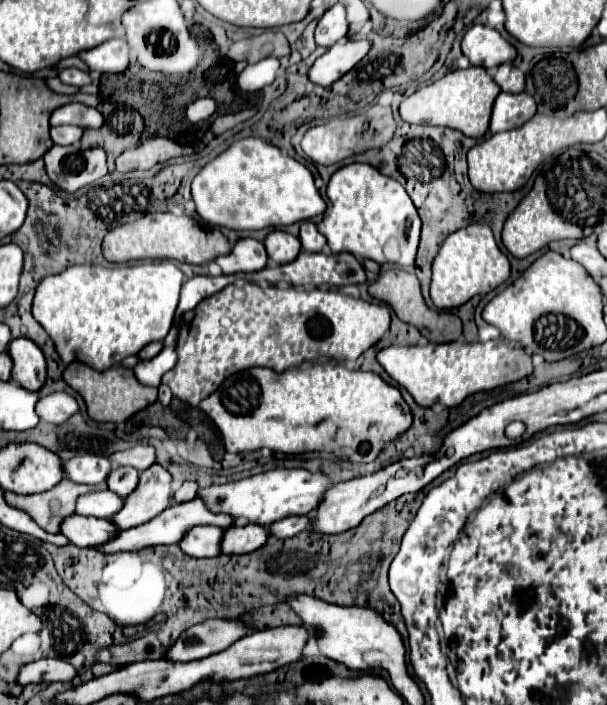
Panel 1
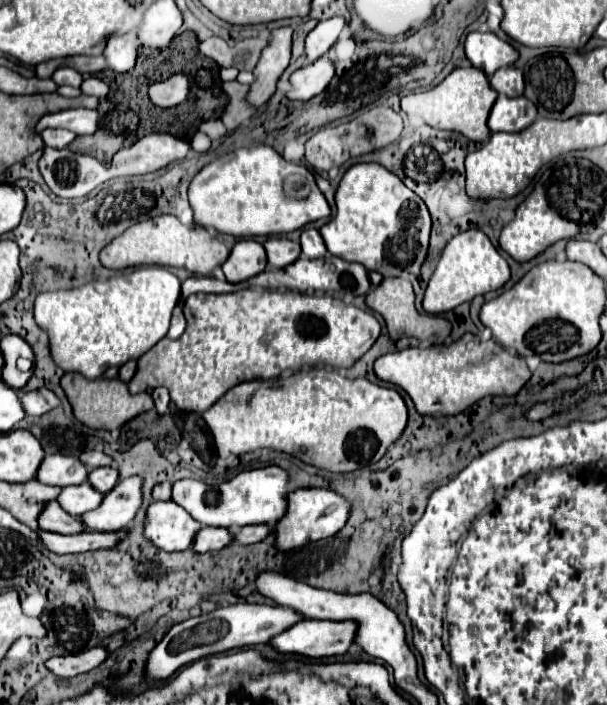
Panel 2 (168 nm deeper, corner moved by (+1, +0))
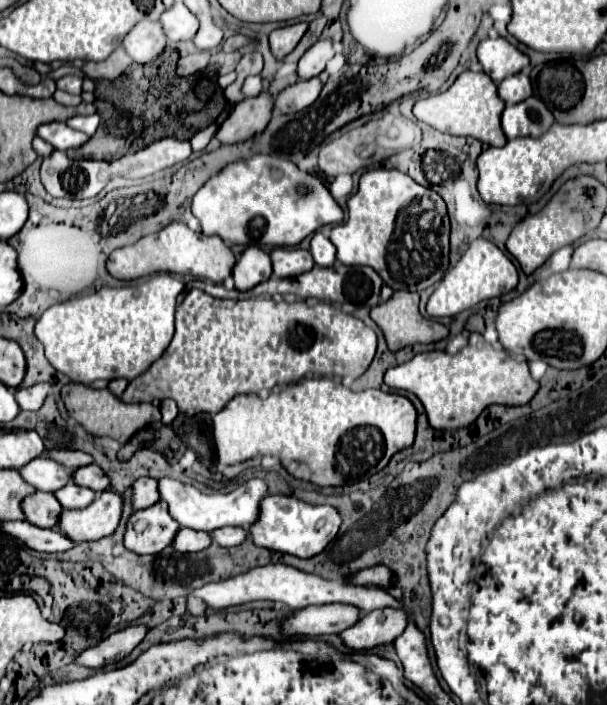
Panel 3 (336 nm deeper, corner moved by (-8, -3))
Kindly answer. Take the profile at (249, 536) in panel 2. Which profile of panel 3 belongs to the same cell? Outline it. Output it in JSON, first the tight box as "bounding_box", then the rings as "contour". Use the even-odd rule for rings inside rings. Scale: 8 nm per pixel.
{"bounding_box":[210,528,248,546],"contour":[[[218,528],[216,532],[210,532],[212,540],[216,540],[220,546],[240,546],[248,540],[246,528]]]}

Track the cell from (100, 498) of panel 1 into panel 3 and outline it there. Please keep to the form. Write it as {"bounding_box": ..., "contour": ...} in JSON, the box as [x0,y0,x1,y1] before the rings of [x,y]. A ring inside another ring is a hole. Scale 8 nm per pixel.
{"bounding_box":[56,484,96,510],"contour":[[[66,484],[64,488],[60,488],[56,494],[58,502],[62,504],[64,510],[80,510],[80,508],[88,508],[92,504],[92,500],[96,498],[96,494],[88,488],[82,488],[78,484]]]}

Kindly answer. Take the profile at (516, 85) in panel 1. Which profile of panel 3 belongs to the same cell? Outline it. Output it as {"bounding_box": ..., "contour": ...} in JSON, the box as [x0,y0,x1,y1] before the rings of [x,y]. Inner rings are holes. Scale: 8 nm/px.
{"bounding_box":[498,72,532,104],"contour":[[[524,72],[506,76],[500,84],[498,84],[498,94],[506,104],[518,104],[520,100],[526,100],[532,96],[532,84],[530,84],[530,76]]]}

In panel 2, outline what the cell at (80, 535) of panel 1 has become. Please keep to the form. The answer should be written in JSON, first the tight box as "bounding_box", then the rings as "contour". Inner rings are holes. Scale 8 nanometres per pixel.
{"bounding_box":[39,501,85,533],"contour":[[[51,501],[51,505],[47,505],[47,509],[43,509],[43,513],[39,515],[39,527],[43,531],[53,531],[53,533],[81,533],[85,527],[77,517],[71,517],[69,513],[63,513],[63,509],[59,507],[57,501]]]}

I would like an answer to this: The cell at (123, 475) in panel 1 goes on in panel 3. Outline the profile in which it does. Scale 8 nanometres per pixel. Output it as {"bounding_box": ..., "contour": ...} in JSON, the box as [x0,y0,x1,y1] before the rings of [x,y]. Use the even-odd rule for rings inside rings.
{"bounding_box":[74,464,110,492],"contour":[[[90,464],[90,466],[84,466],[84,468],[78,468],[74,472],[74,482],[80,484],[80,486],[86,486],[94,492],[104,492],[108,490],[110,486],[110,478],[106,476],[106,472],[98,466],[98,464]]]}

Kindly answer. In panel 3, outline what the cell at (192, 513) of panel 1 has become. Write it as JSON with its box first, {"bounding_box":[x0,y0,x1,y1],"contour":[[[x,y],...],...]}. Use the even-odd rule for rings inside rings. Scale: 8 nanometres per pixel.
{"bounding_box":[4,522,76,552],"contour":[[[4,522],[4,532],[16,536],[22,540],[28,548],[38,550],[38,552],[68,552],[76,546],[74,540],[70,540],[66,534],[58,530],[46,530],[38,528],[30,522]]]}

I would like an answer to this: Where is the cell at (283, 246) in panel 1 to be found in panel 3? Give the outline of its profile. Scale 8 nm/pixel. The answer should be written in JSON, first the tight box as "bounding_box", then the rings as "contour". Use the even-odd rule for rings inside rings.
{"bounding_box":[270,246,314,278],"contour":[[[276,246],[276,248],[272,248],[270,256],[272,256],[274,276],[278,276],[278,278],[298,276],[300,272],[308,272],[308,268],[314,266],[314,260],[312,260],[310,252],[302,250],[302,248]]]}

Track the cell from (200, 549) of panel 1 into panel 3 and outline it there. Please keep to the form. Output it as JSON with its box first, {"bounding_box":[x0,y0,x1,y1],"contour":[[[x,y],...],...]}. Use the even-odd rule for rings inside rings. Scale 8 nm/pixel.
{"bounding_box":[124,500,180,554],"contour":[[[164,500],[146,510],[138,510],[128,520],[124,546],[136,554],[158,554],[172,548],[180,524],[170,516]]]}

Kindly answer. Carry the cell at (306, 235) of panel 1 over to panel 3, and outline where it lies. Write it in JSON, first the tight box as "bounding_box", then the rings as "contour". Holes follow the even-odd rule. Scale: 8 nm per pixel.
{"bounding_box":[310,232,336,266],"contour":[[[316,232],[312,236],[310,252],[312,252],[314,262],[318,266],[332,266],[334,260],[336,260],[336,248],[334,248],[334,244],[322,232]]]}

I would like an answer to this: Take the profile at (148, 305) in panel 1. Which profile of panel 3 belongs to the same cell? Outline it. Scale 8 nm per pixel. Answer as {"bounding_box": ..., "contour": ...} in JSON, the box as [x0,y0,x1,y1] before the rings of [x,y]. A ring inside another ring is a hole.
{"bounding_box":[36,272,184,384],"contour":[[[160,272],[148,278],[148,282],[140,282],[134,286],[122,288],[102,288],[84,298],[70,298],[66,302],[58,302],[50,306],[36,324],[36,338],[44,344],[48,362],[62,374],[66,374],[72,382],[92,384],[94,380],[112,380],[126,378],[132,380],[140,376],[152,362],[160,358],[160,354],[168,348],[174,336],[174,312],[176,300],[184,290],[184,282],[168,272]]]}

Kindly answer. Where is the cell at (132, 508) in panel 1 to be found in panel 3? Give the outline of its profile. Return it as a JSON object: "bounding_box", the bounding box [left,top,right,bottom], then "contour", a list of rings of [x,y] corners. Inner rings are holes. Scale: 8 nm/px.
{"bounding_box":[58,490,122,542],"contour":[[[104,490],[88,508],[62,512],[58,528],[76,542],[94,542],[116,532],[122,518],[122,508],[122,494],[114,490]]]}

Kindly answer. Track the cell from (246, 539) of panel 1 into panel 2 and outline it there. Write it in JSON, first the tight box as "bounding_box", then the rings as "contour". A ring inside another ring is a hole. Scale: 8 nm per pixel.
{"bounding_box":[193,527,233,553],"contour":[[[203,527],[203,529],[199,529],[199,533],[195,535],[193,551],[197,551],[197,553],[217,551],[217,549],[229,545],[229,543],[233,543],[231,531],[219,529],[219,527]]]}

